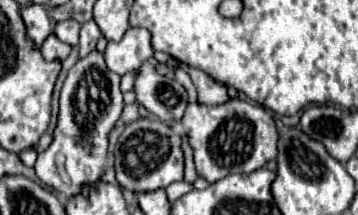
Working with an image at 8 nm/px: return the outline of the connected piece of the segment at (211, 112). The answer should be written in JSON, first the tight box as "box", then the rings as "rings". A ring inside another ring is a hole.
{"box":[181,98,279,184],"rings":[[[233,98],[221,106],[207,106],[201,102],[189,104],[181,120],[181,128],[189,140],[189,146],[193,148],[197,174],[209,184],[235,172],[259,170],[269,160],[277,158],[279,134],[275,120],[269,110],[253,102]]]}

